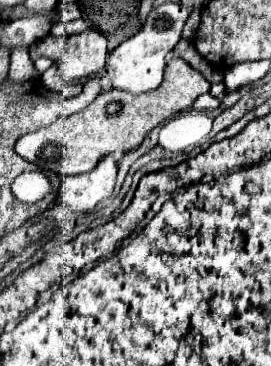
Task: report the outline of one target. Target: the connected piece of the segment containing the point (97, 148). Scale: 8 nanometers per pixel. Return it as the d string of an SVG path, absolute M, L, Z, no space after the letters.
M172 58L166 66L164 82L160 88L146 94L130 94L116 88L106 90L98 94L88 108L64 116L48 128L40 128L32 134L22 136L16 142L16 152L22 158L34 162L36 166L44 170L54 170L64 178L84 174L92 170L92 166L96 166L96 162L104 154L128 152L136 148L152 128L178 114L180 110L188 108L194 98L208 92L208 88L210 82L200 72L196 72L182 58Z

